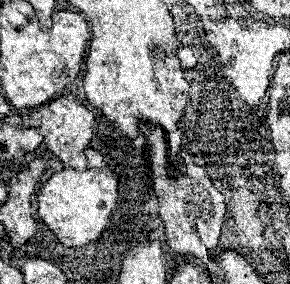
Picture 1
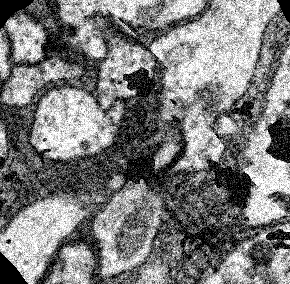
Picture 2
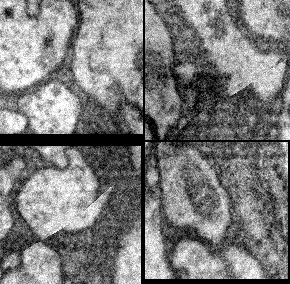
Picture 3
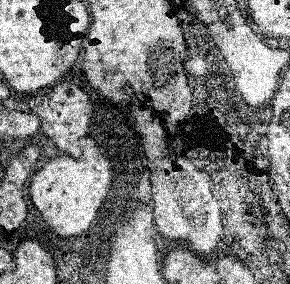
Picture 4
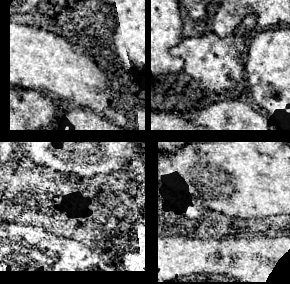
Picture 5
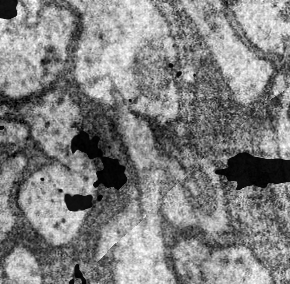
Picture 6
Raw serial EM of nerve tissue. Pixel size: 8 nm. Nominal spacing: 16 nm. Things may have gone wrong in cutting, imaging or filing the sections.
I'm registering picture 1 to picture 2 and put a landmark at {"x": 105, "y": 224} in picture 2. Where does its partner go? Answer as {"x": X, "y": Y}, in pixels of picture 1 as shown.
{"x": 177, "y": 235}

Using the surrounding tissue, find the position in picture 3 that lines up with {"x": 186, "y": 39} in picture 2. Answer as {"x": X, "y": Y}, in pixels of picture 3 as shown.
{"x": 90, "y": 43}

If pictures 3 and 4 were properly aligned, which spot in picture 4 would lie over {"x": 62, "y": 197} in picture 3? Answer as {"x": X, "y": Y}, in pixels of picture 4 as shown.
{"x": 77, "y": 186}

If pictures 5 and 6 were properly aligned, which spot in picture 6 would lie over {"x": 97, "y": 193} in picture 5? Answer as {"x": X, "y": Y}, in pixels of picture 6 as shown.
{"x": 225, "y": 151}

